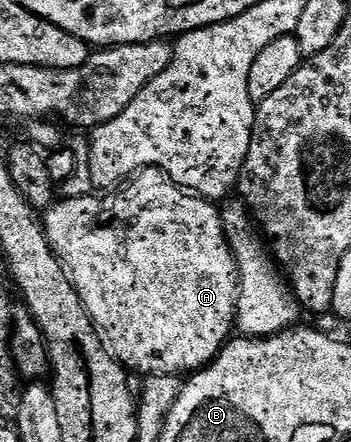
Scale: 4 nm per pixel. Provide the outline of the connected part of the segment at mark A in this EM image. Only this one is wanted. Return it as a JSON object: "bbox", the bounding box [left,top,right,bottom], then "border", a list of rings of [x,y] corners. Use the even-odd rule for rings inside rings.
{"bbox":[43,169,241,376],"border":[[[156,169],[141,171],[124,188],[106,193],[104,196],[106,198],[69,198],[66,202],[54,201],[43,214],[45,235],[49,237],[49,243],[53,245],[53,250],[65,267],[69,281],[77,289],[77,295],[81,297],[81,303],[85,305],[89,319],[97,327],[102,342],[109,347],[110,354],[125,367],[126,371],[138,370],[137,374],[141,376],[192,375],[208,366],[220,354],[222,346],[230,341],[237,320],[237,299],[241,289],[241,279],[237,277],[237,262],[233,259],[233,250],[225,236],[220,209],[209,199],[186,192]]]}

